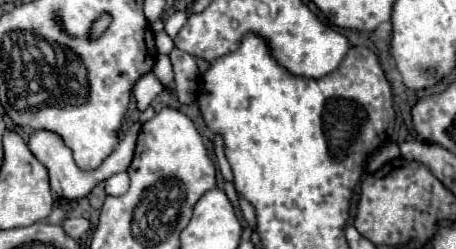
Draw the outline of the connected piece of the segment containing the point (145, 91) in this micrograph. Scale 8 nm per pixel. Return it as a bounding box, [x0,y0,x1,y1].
[133,73,165,111]

